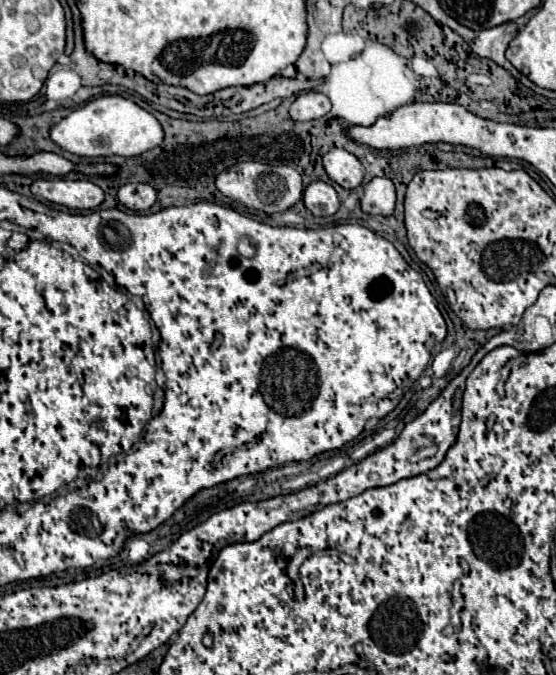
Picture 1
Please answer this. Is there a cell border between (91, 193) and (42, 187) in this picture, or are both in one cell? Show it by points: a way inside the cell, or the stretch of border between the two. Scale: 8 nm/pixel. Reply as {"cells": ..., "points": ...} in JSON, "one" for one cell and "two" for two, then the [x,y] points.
{"cells":"one","points":[[67,191]]}

